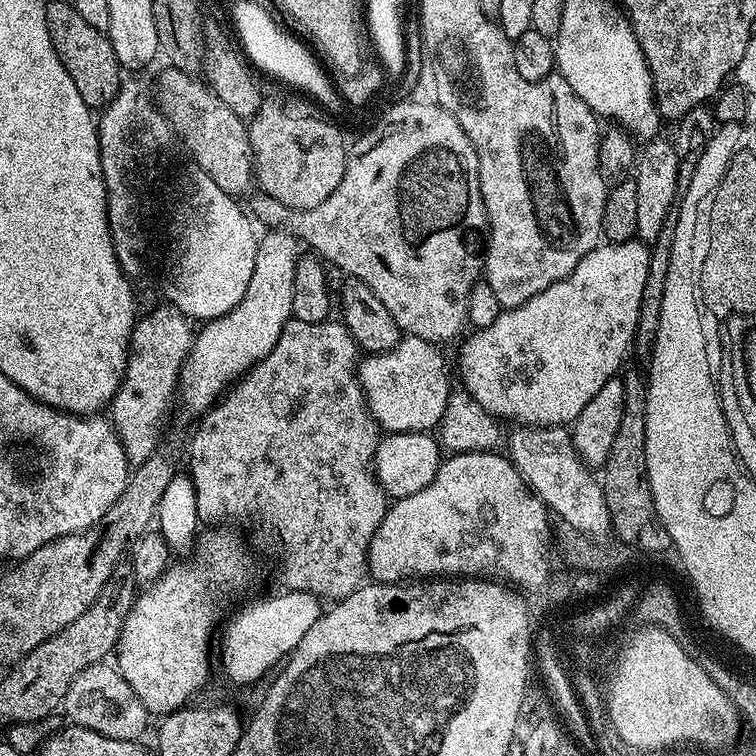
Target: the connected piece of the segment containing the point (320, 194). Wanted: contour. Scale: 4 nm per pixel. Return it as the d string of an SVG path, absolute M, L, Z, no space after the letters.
M264 102L246 127L259 191L278 198L287 208L299 210L326 202L338 190L348 153L343 134L330 121L316 116L295 116L276 104Z

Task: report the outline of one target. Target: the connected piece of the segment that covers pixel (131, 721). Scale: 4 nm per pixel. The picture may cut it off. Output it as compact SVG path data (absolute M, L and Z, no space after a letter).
M108 662L91 664L86 666L86 670L78 673L74 682L70 682L70 690L66 690L62 712L69 716L67 719L71 723L82 726L86 730L94 730L94 734L119 740L139 741L140 735L147 730L150 720L146 706L142 706L130 682L122 678L119 667Z

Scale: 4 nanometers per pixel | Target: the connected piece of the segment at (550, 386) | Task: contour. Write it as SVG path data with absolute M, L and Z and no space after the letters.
M636 238L621 244L601 242L594 250L590 250L590 254L586 254L586 258L582 258L582 262L578 262L578 266L569 276L554 282L554 286L546 286L546 290L534 294L534 298L530 298L530 302L522 302L522 306L517 308L503 309L500 316L494 318L494 322L490 322L490 326L473 331L471 333L473 336L460 348L460 380L464 383L461 384L463 391L468 392L476 402L480 403L482 409L504 422L516 420L512 422L520 426L538 428L558 428L571 425L578 418L578 414L582 414L582 410L586 410L586 402L590 402L590 398L594 398L594 394L598 394L598 390L602 390L602 386L606 386L606 382L610 382L621 371L620 363L623 362L624 355L628 356L633 347L642 292L646 285L649 249L647 243Z

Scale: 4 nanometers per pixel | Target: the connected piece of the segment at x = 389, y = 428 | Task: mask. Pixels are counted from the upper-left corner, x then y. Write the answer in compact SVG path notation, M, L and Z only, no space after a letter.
M404 334L389 352L368 354L359 361L358 375L360 387L364 390L364 402L372 411L372 417L376 419L377 425L385 433L422 432L427 428L427 424L434 426L440 422L450 395L448 368L444 365L444 356L440 351L441 349L429 340Z

